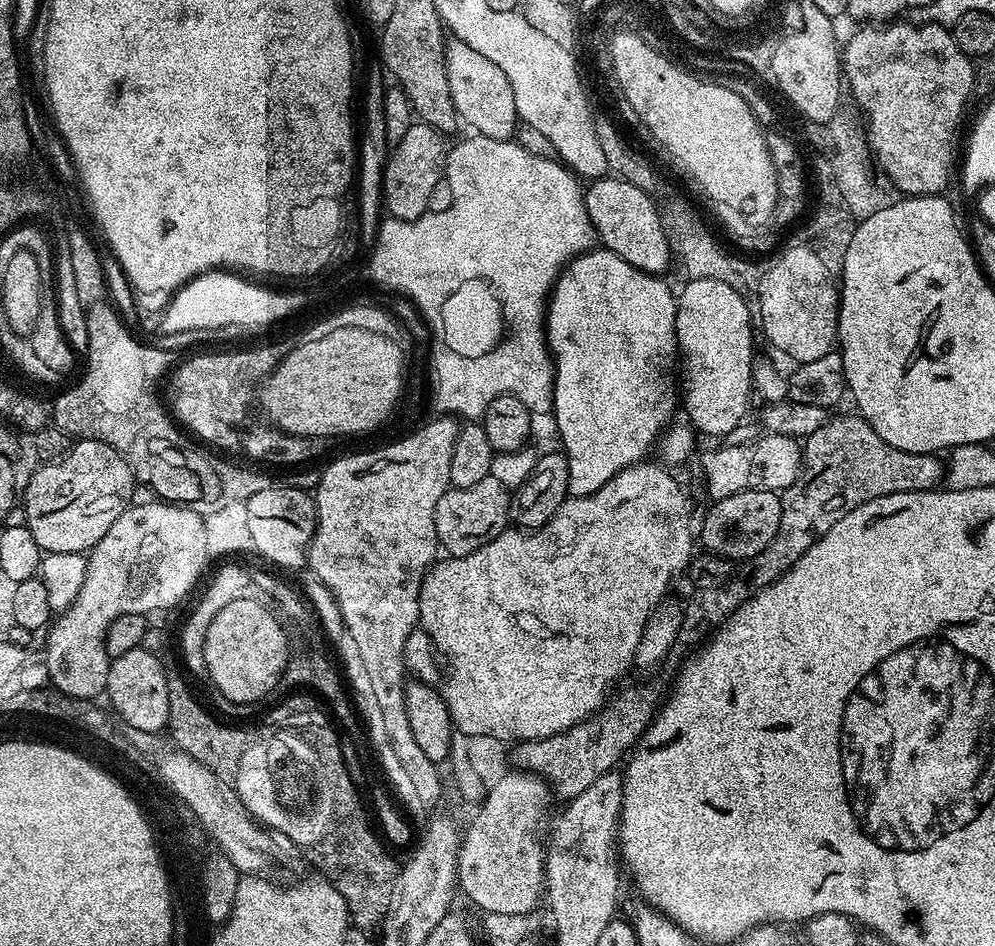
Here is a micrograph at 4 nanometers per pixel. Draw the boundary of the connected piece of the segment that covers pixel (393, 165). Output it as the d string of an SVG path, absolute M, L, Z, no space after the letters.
M414 122L396 148L387 153L382 169L382 204L394 220L417 220L428 211L434 186L446 176L445 137L423 122Z

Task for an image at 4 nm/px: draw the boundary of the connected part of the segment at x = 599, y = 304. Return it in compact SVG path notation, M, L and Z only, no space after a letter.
M603 246L593 247L587 252L569 260L560 275L556 277L556 285L552 287L552 295L548 297L546 309L546 339L548 351L552 353L554 375L552 377L552 410L551 415L556 416L556 428L560 431L560 440L563 451L568 457L568 495L589 496L594 490L602 490L614 474L623 468L630 468L645 459L648 451L657 447L662 433L673 423L671 415L672 406L672 377L671 368L672 345L674 345L674 325L672 317L676 314L676 296L668 289L668 284L659 275L643 272L630 262L618 258L609 248Z

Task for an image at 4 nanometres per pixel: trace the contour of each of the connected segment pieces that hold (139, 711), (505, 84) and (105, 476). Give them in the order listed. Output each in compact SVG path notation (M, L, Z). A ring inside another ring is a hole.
M138 647L130 650L130 654L115 657L108 666L107 696L109 702L112 703L111 711L123 723L153 734L163 733L167 729L170 690L166 690L164 663L160 661L157 653L147 652Z
M449 39L445 43L444 61L451 101L459 119L479 135L495 140L509 139L518 126L518 117L514 106L514 90L506 74L465 40Z
M77 439L65 455L53 463L41 463L40 469L22 488L22 505L25 522L41 553L57 552L59 548L69 548L72 552L87 554L100 541L102 534L110 530L114 518L129 507L134 477L128 463L109 445L100 441Z

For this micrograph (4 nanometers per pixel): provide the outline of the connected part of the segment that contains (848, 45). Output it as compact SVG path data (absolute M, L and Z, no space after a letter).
M868 22L860 28L848 41L842 44L842 76L846 81L846 88L852 91L852 100L868 115L868 144L872 147L872 152L876 155L876 160L880 163L882 171L888 175L888 180L897 188L897 193L904 196L935 196L943 193L944 187L948 184L948 179L952 176L952 143L956 140L956 127L960 124L960 119L964 116L964 103L968 96L973 95L972 73L974 71L973 61L954 42L951 31L943 24L896 24L900 22L888 22L881 26L876 22Z

